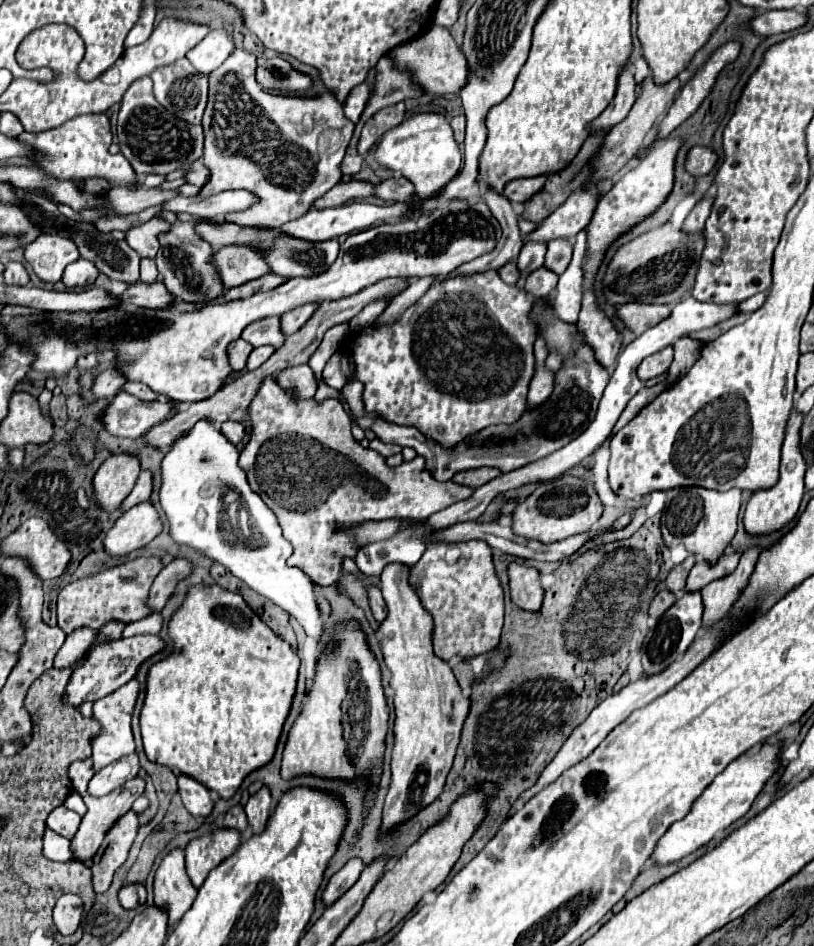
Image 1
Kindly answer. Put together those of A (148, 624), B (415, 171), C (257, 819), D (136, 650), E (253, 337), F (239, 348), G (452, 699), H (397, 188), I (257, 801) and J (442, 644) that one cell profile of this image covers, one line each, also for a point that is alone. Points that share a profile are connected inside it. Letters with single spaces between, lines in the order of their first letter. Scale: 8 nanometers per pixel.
A
B
C I
D
E
F
G
H
J

